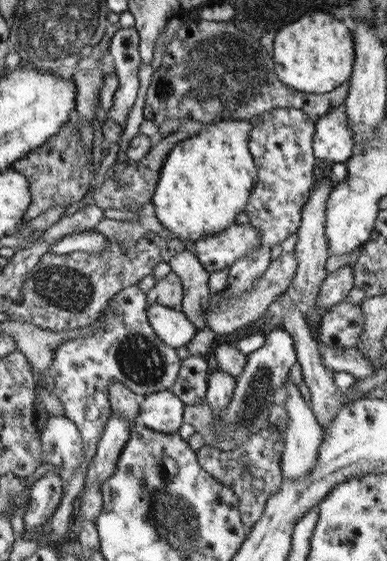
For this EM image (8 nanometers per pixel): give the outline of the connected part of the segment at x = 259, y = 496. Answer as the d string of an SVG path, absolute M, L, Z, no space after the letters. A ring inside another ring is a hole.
M264 429L250 436L244 448L239 447L230 451L227 447L216 449L213 445L205 445L195 452L197 464L201 469L217 482L226 485L238 497L238 512L246 529L250 529L261 517L267 498L277 491L282 482L280 455L273 451L273 446L275 443L283 442L282 433L269 434ZM245 463L251 468L245 468Z

